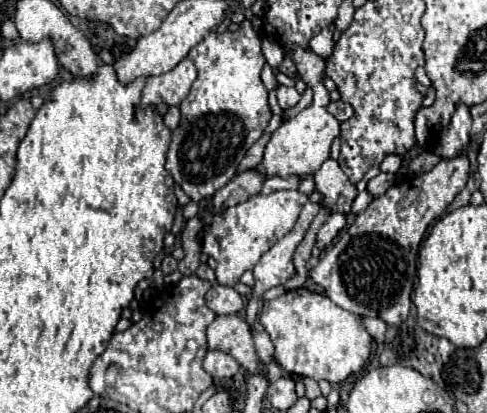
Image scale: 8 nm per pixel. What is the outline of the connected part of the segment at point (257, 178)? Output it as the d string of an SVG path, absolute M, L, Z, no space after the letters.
M257 169L239 173L223 189L219 189L213 195L213 213L221 213L221 211L229 209L231 205L237 205L239 201L245 201L247 197L257 195L261 191L263 181L265 179Z

